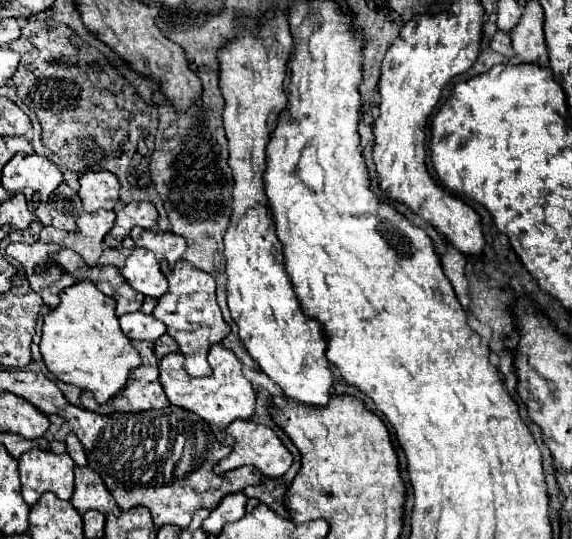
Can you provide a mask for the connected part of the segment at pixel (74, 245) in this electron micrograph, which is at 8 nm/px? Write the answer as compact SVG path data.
M98 211L98 213L82 213L78 217L78 231L68 233L54 227L42 227L40 241L42 243L58 243L68 247L84 257L88 265L96 265L102 255L102 241L106 233L112 229L116 219L114 211Z

